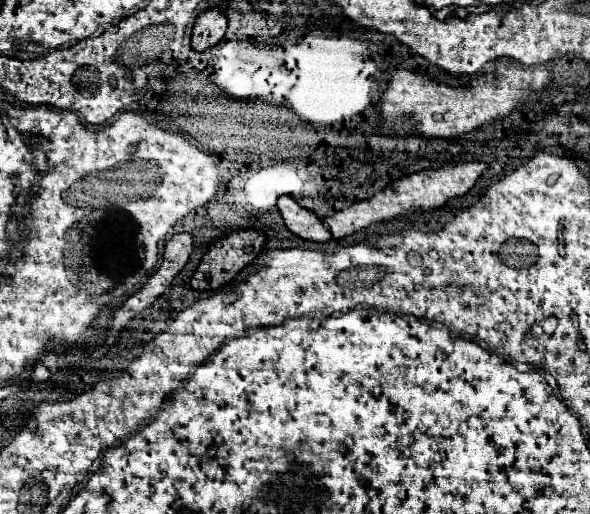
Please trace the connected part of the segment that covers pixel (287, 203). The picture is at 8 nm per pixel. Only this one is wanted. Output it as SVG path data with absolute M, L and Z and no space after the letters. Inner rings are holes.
M290 195L278 199L278 209L284 217L286 227L294 235L308 239L308 241L314 241L314 243L324 243L324 241L332 239L330 231L322 223L322 219L316 213L312 213L310 209L300 207Z

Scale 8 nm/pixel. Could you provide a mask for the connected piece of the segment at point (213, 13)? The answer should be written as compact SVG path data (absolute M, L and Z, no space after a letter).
M210 7L202 11L194 23L192 31L192 49L206 51L208 47L216 45L228 27L228 17L220 7Z

